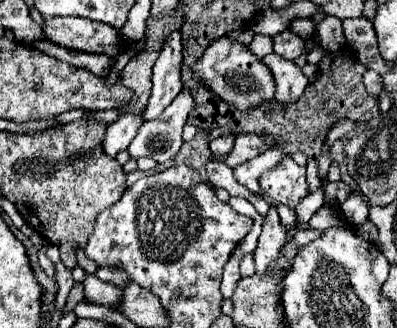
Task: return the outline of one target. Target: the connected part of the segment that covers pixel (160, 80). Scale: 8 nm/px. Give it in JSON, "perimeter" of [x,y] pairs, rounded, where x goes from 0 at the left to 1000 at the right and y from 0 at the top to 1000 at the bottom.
{"perimeter":[[[438,91],[418,110],[408,134],[408,159],[388,195],[388,232],[383,232],[383,280],[373,323],[363,335],[368,366],[388,366],[388,354],[403,354],[418,317],[448,293],[458,274],[453,250],[453,201],[458,201],[458,128],[453,128],[453,91]]]}

